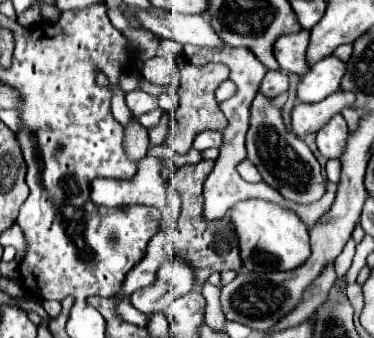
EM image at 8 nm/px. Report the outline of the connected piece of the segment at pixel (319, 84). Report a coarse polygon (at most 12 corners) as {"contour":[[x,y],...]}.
{"contour":[[329,55],[301,77],[299,101],[317,103],[341,85],[345,61]]}

